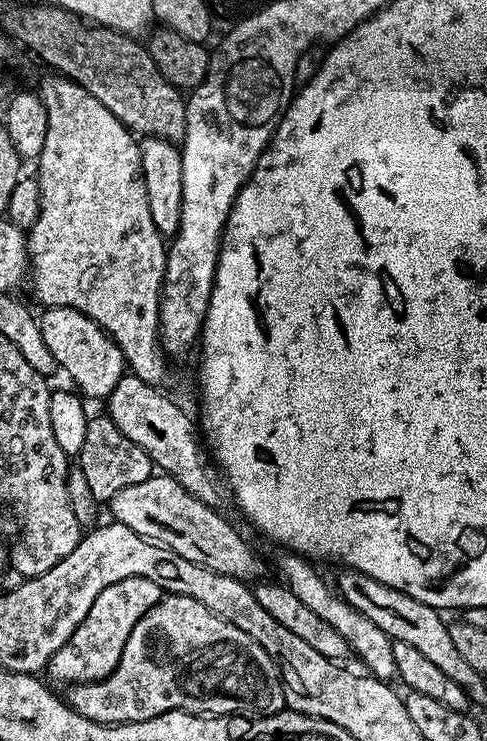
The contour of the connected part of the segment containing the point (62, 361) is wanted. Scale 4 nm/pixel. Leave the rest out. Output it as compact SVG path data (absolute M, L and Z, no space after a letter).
M44 308L41 313L38 316L38 327L42 342L46 342L50 354L56 356L57 365L62 366L62 372L77 384L75 387L85 397L93 396L103 401L126 375L124 356L114 338L104 333L102 326L94 323L89 316L73 308Z

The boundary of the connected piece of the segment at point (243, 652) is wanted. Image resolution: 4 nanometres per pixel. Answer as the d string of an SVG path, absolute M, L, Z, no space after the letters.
M171 594L160 599L140 619L138 626L134 626L134 630L130 630L130 638L126 638L126 650L122 650L122 658L118 662L118 666L107 678L95 680L93 684L73 684L69 692L72 693L66 696L66 700L67 703L71 704L73 710L99 724L142 722L167 712L195 712L209 716L226 716L229 714L271 714L285 711L286 708L284 703L284 679L280 676L280 667L270 658L270 654L266 654L266 650L262 646L258 646L258 642L254 642L254 638L250 638L250 634L246 634L246 630L238 630L238 626L234 626L218 614L206 610L206 606L202 606L202 602L194 602L194 598L173 596Z

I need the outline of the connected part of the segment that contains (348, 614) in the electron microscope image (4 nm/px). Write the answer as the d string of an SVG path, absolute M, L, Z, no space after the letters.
M287 550L281 551L281 553L280 568L284 571L282 580L288 585L288 589L294 594L298 594L298 598L302 598L302 602L306 602L306 606L310 606L310 610L314 610L314 614L318 614L318 618L330 622L330 626L334 626L334 630L338 630L338 634L342 634L346 638L349 647L355 653L357 651L360 654L361 660L368 667L365 669L371 675L378 680L391 681L397 675L392 649L393 640L382 630L378 630L378 626L374 626L374 622L370 622L370 618L366 618L366 614L358 614L358 610L354 610L354 606L350 606L345 600L340 599L334 591L333 585L329 581L327 584L316 573L317 565L307 556Z

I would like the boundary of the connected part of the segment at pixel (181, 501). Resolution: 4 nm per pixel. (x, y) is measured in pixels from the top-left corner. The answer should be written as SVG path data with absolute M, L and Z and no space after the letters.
M154 474L146 478L146 482L118 490L110 501L110 508L111 519L115 523L134 530L134 534L153 540L155 544L174 550L174 554L182 554L182 558L190 562L198 562L198 566L206 566L218 574L245 582L256 582L263 577L260 576L264 572L263 558L244 541L243 534L223 516L223 511L194 498L194 494L190 494L186 486L172 476Z

